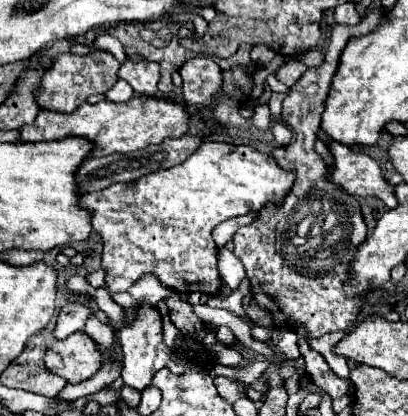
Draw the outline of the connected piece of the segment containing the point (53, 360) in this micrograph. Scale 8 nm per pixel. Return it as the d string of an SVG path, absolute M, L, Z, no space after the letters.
M74 332L64 340L54 340L46 350L46 368L66 378L70 384L92 378L102 364L96 342L86 332Z

